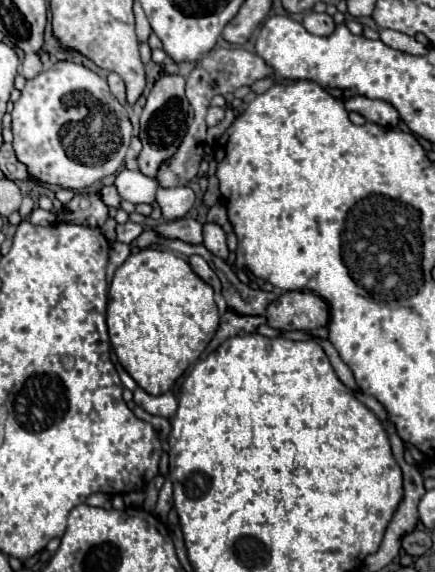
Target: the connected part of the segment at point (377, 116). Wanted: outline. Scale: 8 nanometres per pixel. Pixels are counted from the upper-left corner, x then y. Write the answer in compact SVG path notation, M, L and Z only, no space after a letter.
M353 96L345 102L345 108L359 112L369 122L375 122L383 128L395 128L399 122L399 112L389 102L383 102L383 100L369 100L363 96Z

